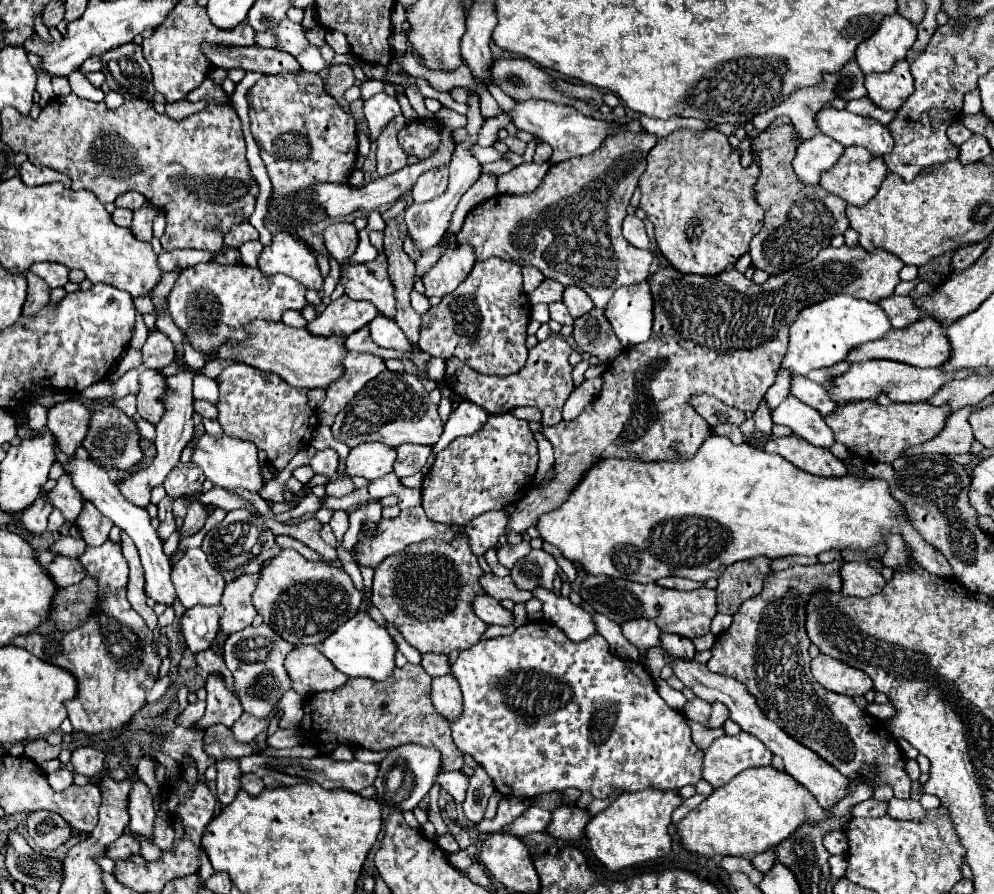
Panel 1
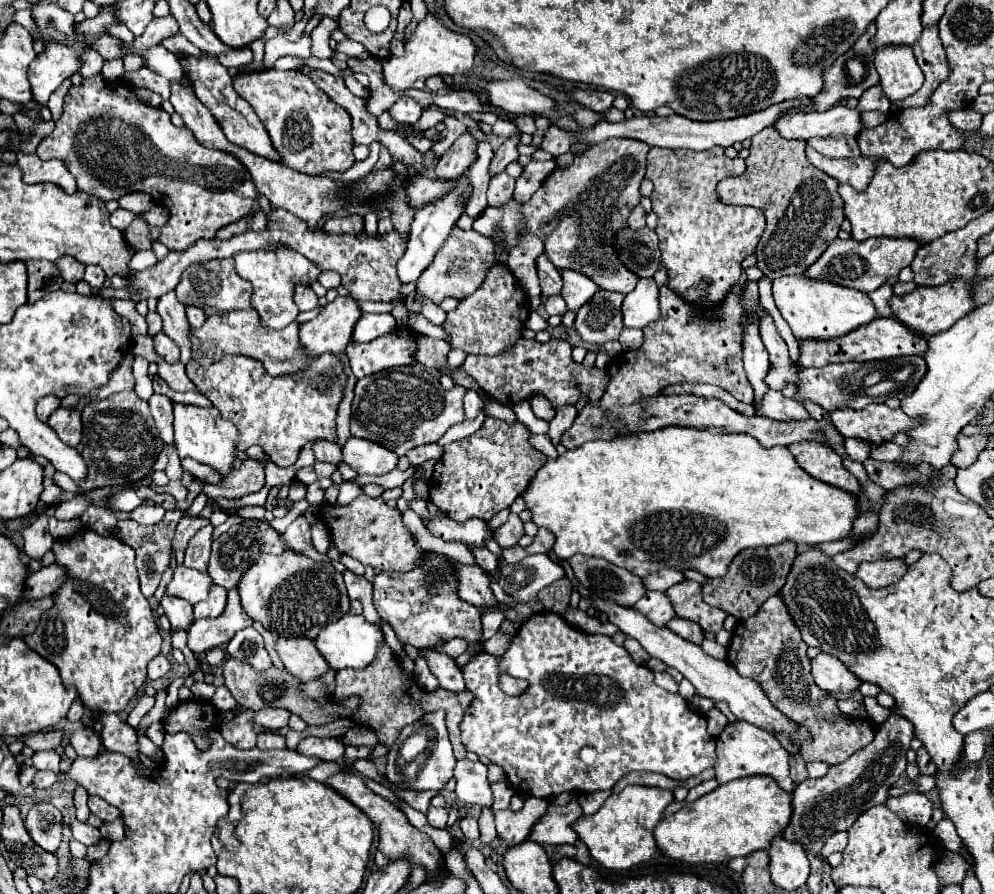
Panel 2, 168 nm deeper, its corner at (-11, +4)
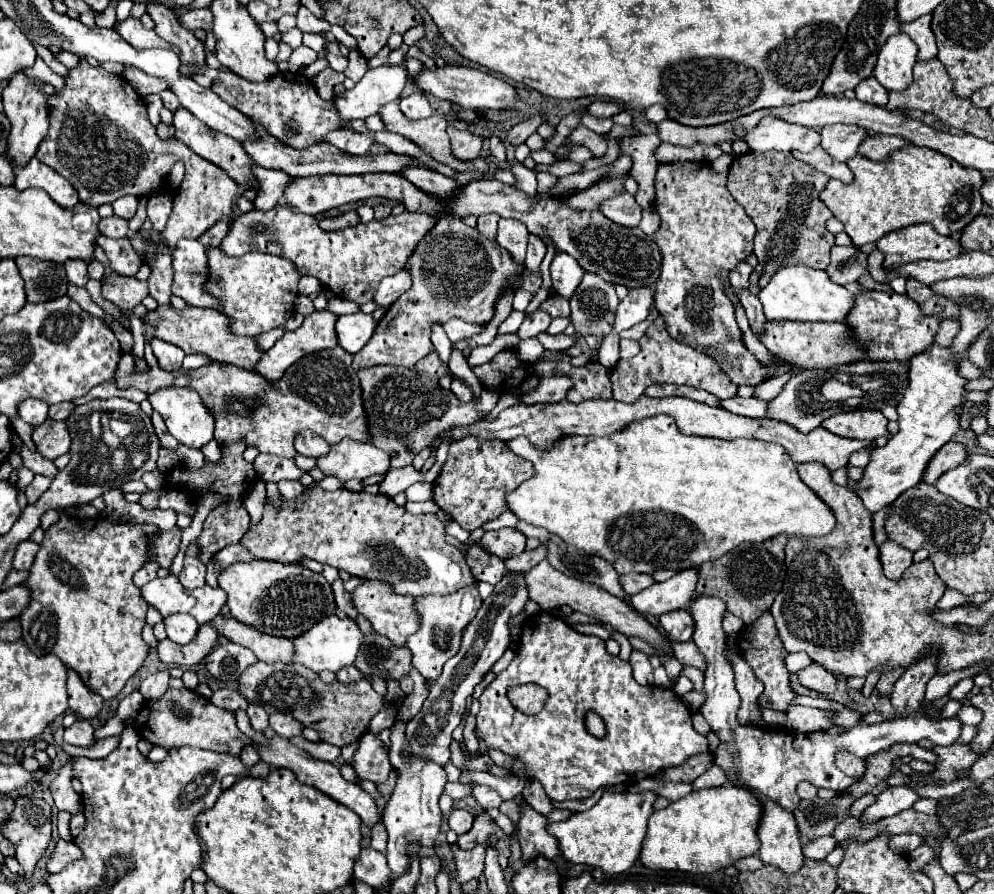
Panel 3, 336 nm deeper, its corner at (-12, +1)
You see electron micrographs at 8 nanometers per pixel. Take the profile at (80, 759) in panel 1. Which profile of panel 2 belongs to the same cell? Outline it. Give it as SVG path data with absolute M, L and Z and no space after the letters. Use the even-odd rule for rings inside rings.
M80 728L70 734L70 744L78 756L96 756L100 752L102 740L92 728Z

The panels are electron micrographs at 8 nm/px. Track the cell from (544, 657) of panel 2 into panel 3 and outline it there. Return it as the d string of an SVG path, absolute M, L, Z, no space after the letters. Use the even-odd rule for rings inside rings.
M535 613L527 617L521 629L519 647L511 665L501 671L479 697L481 711L477 715L477 735L485 741L487 749L499 749L517 757L529 779L543 785L553 801L587 799L597 789L617 783L637 783L643 777L653 777L669 767L683 765L691 755L709 753L707 737L697 733L691 723L689 707L671 691L653 685L639 685L633 679L631 665L615 655L609 655L605 641L599 637L577 633L571 625L551 613ZM537 683L549 691L549 699L541 713L525 715L517 711L507 699L507 687ZM593 711L605 723L605 737L593 737L585 727L585 715Z

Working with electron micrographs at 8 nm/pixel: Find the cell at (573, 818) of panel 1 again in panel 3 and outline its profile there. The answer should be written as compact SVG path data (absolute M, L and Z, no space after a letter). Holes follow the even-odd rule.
M519 799L519 807L521 807L521 817L515 827L515 835L523 851L521 857L523 863L535 859L537 855L545 855L547 859L557 857L559 843L557 839L553 839L553 835L547 833L547 825L549 825L547 815L541 815L539 811L531 809L531 805L525 803L523 799Z

